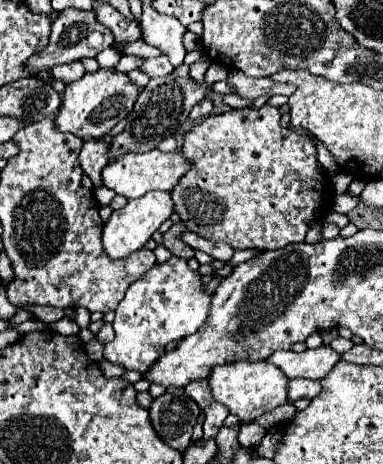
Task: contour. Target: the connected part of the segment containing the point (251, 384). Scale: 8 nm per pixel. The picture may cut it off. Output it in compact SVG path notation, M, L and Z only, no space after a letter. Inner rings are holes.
M235 361L235 363L227 363L227 365L217 365L211 369L207 383L209 383L213 399L217 403L225 405L231 415L237 415L241 423L251 423L259 415L263 415L287 401L287 397L285 397L287 377L281 373L281 369L277 369L275 365L269 365L267 361L257 361L257 363Z

